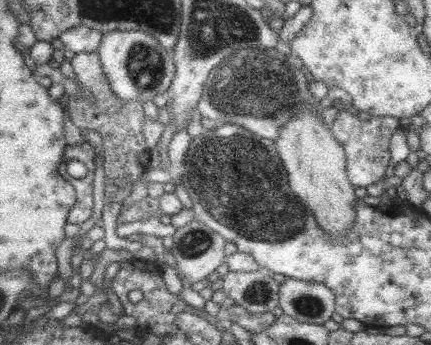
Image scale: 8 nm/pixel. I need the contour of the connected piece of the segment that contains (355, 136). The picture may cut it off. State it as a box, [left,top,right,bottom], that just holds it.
[329,110,403,187]

